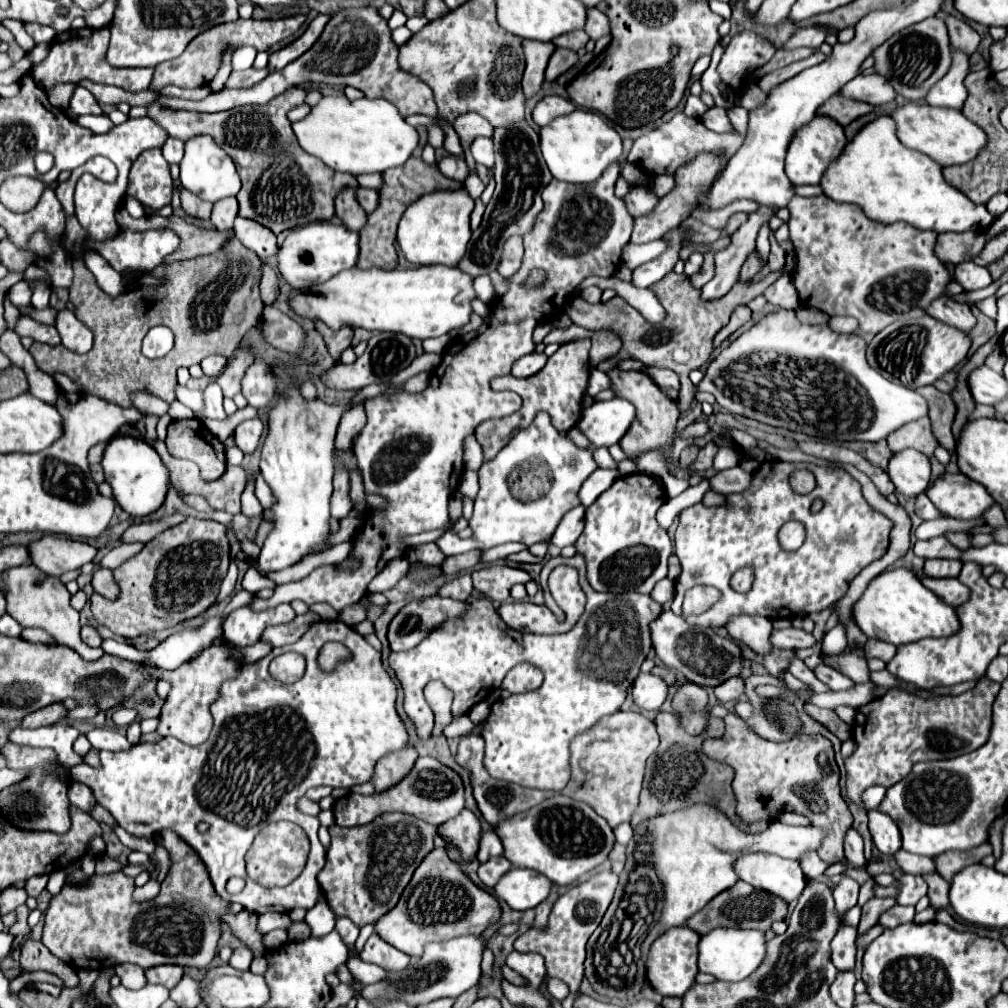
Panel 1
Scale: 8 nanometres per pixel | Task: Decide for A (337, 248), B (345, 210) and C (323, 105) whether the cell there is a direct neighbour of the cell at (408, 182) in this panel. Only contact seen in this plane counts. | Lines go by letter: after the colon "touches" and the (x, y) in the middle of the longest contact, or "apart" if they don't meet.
A: touches (359, 248)
B: touches (365, 223)
C: touches (399, 165)

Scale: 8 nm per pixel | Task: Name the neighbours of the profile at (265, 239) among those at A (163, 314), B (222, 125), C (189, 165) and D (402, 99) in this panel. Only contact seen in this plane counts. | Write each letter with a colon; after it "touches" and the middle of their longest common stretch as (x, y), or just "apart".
A: touches (246, 246)
B: touches (260, 223)
C: apart
D: apart

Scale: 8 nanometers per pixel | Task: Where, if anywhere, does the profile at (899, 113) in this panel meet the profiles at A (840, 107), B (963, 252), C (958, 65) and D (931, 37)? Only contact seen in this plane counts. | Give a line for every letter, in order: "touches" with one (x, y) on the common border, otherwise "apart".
A: apart
B: apart
C: touches (942, 106)
D: touches (913, 101)

